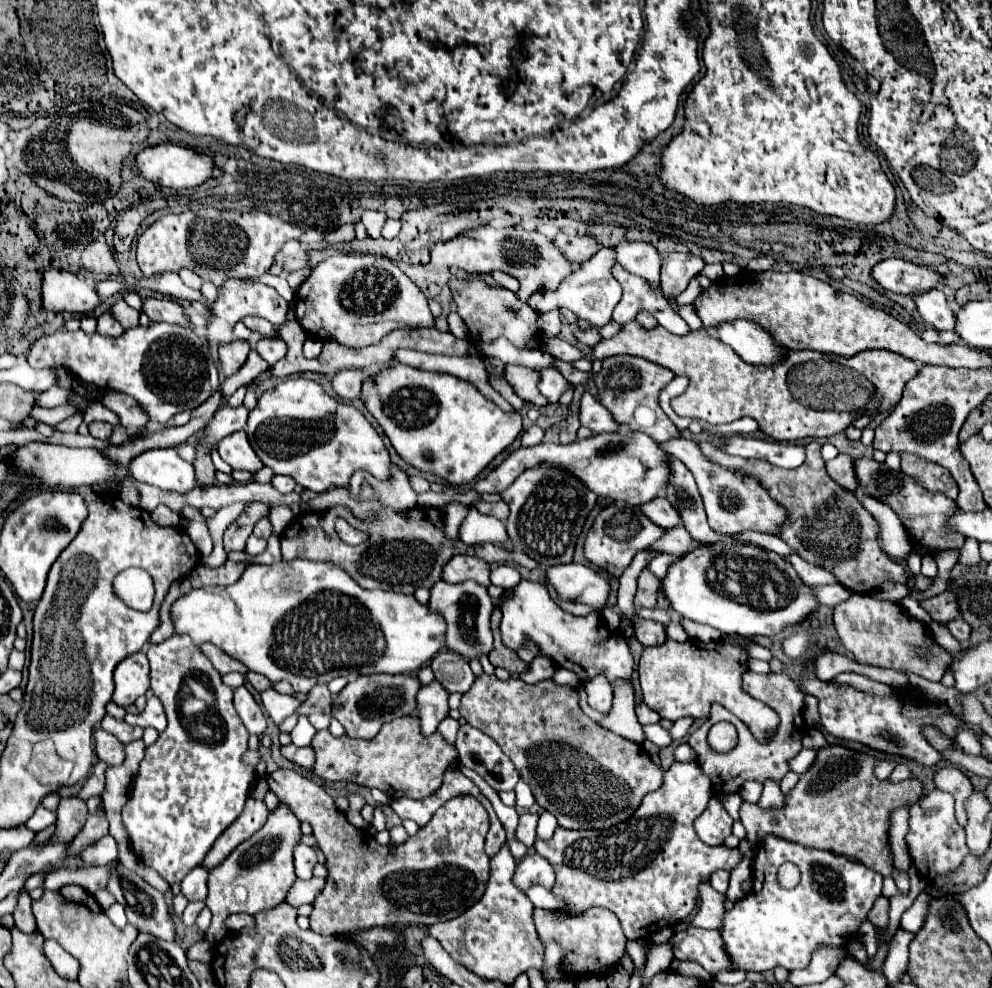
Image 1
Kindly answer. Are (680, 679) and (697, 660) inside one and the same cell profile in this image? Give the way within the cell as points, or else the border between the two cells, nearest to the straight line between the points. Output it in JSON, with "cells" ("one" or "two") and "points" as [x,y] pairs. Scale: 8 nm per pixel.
{"cells":"one","points":[[687,672]]}

